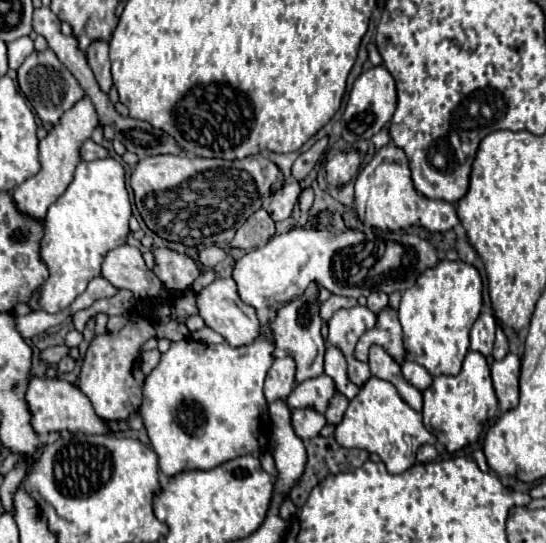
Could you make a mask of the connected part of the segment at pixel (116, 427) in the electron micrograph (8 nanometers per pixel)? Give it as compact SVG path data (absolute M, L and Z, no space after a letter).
M31 378L27 388L27 404L31 410L31 424L39 436L47 432L83 432L83 434L107 434L107 432L127 432L127 420L103 420L93 412L89 398L71 382L59 378Z

